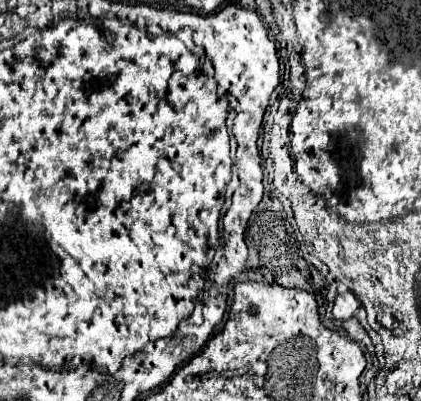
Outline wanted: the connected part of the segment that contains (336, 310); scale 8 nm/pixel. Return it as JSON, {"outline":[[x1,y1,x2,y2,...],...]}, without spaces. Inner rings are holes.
{"outline":[[354,293,338,295,336,301,334,301,334,307,332,307,332,317,334,317,334,319,340,319,340,321,350,319,350,317,356,313,358,307,360,307,360,303,358,303,358,299,354,297]]}

